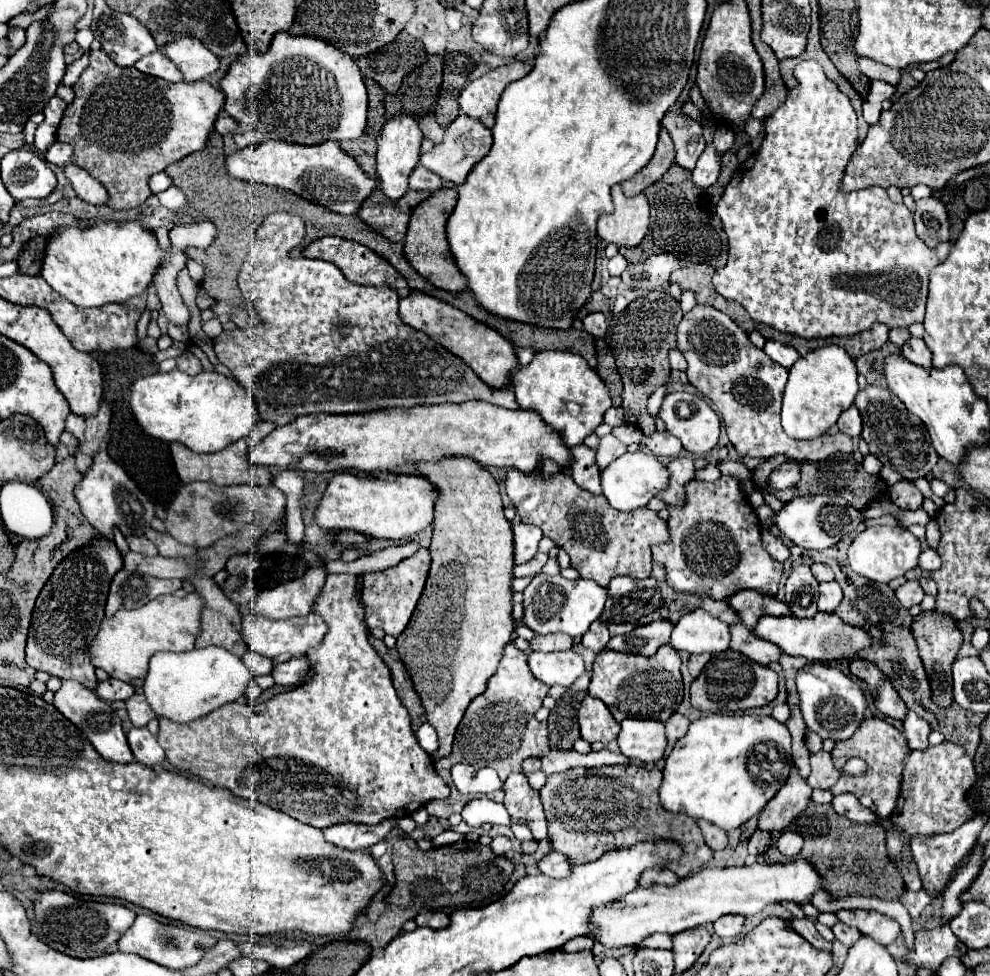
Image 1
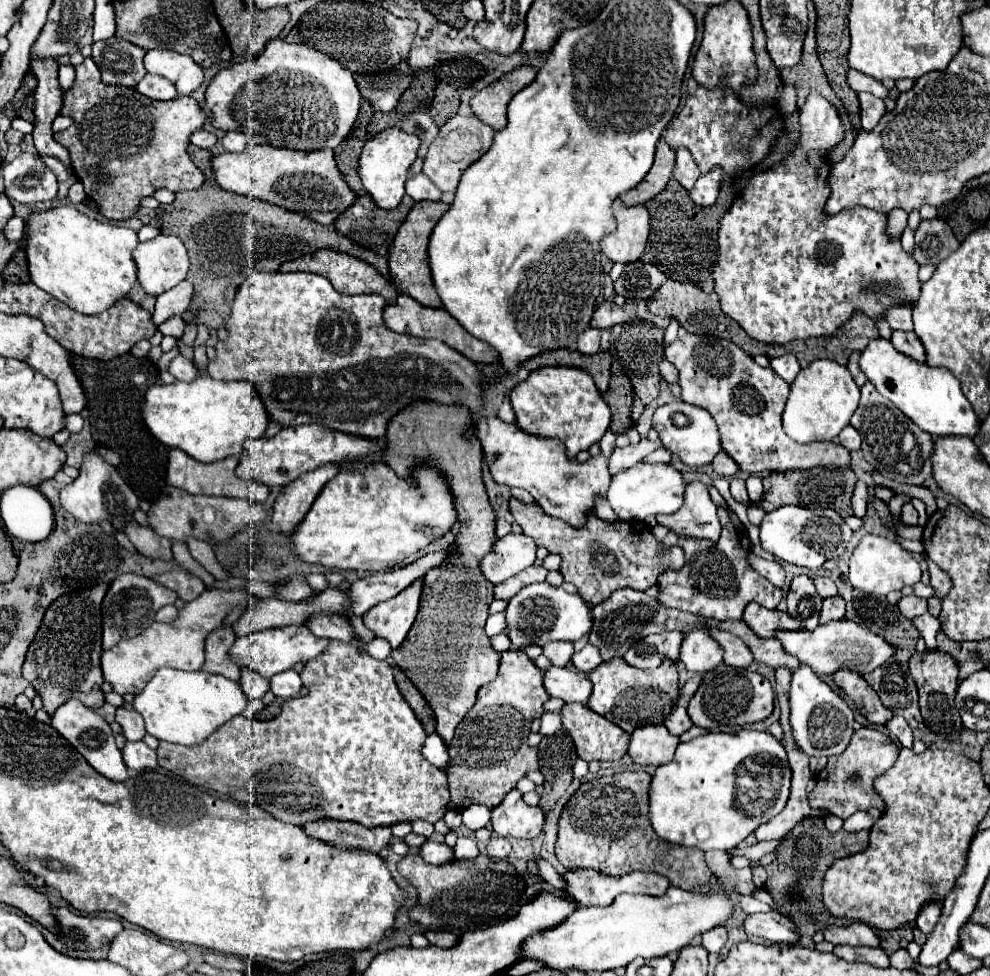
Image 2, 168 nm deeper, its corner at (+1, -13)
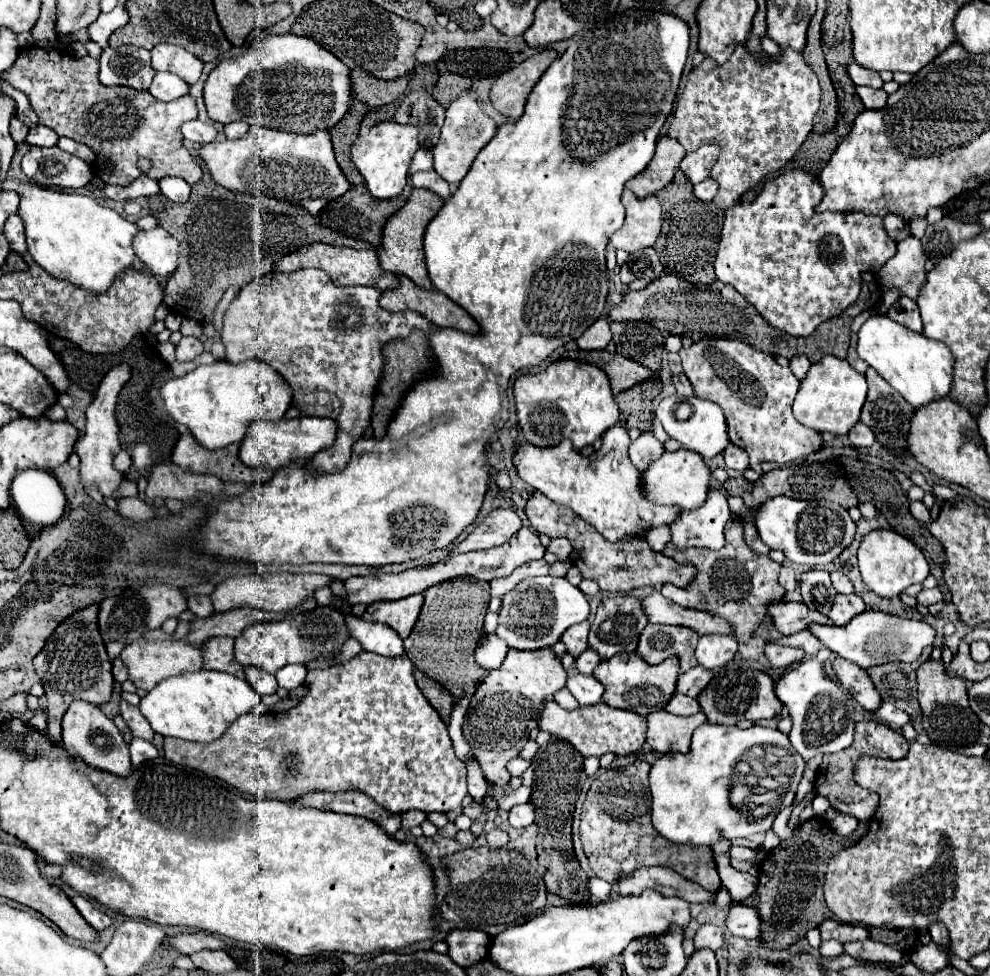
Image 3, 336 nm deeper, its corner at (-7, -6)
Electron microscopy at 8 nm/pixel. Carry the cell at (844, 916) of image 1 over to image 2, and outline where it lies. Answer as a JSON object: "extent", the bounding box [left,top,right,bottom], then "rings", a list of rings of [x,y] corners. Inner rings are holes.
{"extent":[823,923,879,947],"rings":[[[851,923],[851,925],[831,925],[823,931],[825,939],[831,941],[833,945],[867,945],[867,947],[877,947],[879,937],[877,933],[865,925],[865,923]]]}

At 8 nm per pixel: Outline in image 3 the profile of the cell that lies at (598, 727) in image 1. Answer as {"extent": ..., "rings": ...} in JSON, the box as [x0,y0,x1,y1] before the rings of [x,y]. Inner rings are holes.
{"extent":[539,702,647,756],"rings":[[[547,702],[541,720],[539,720],[539,730],[549,732],[553,738],[567,740],[581,756],[603,756],[607,752],[613,752],[615,756],[625,756],[625,754],[635,754],[641,750],[647,734],[647,720],[637,716],[635,712],[627,710],[615,710],[607,704],[597,704],[597,706],[581,706],[577,710],[565,710],[555,702]]]}

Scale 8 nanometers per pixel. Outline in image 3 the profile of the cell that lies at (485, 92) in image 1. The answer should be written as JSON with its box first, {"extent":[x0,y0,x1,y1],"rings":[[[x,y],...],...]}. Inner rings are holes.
{"extent":[491,48,557,120],"rings":[[[543,48],[537,54],[529,56],[525,62],[521,62],[519,66],[501,74],[491,88],[493,106],[503,116],[511,120],[519,120],[523,116],[527,96],[531,94],[533,86],[539,82],[539,78],[555,58],[557,58],[555,50]]]}

